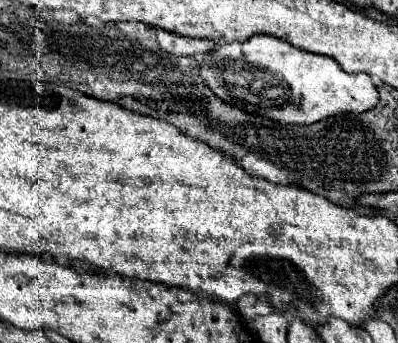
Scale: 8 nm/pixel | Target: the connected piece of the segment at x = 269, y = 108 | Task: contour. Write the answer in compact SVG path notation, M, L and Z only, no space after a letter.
M256 35L248 43L230 43L216 45L216 49L200 65L200 75L212 87L212 91L230 105L250 111L250 103L260 117L268 117L286 125L310 125L322 121L336 113L364 113L378 103L378 87L372 83L370 75L364 73L346 73L340 65L328 55L312 55L300 51L282 39L270 35Z

